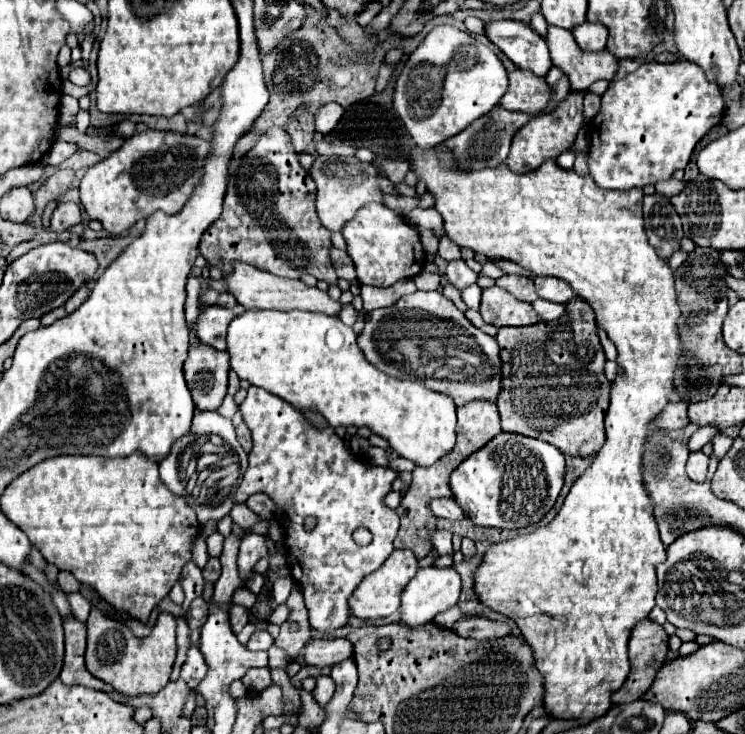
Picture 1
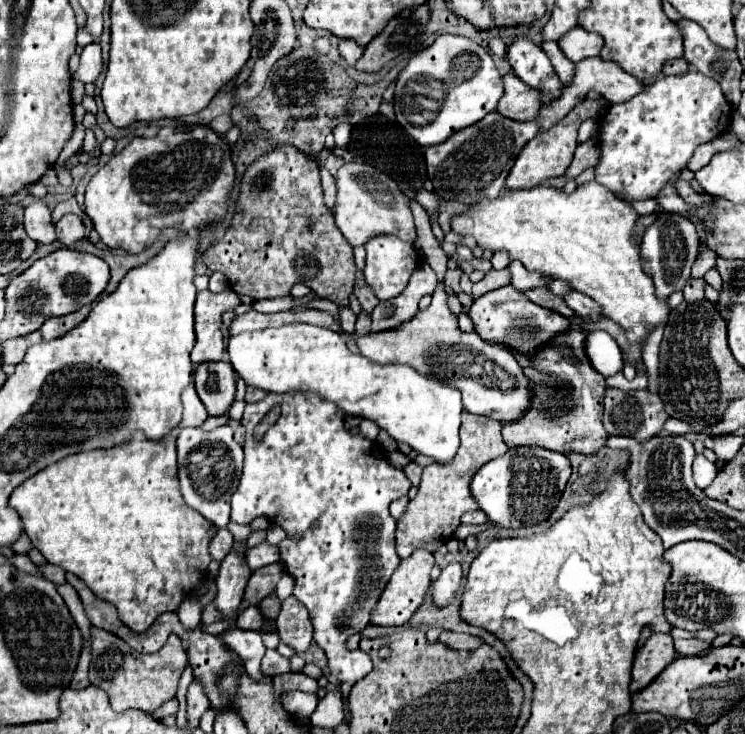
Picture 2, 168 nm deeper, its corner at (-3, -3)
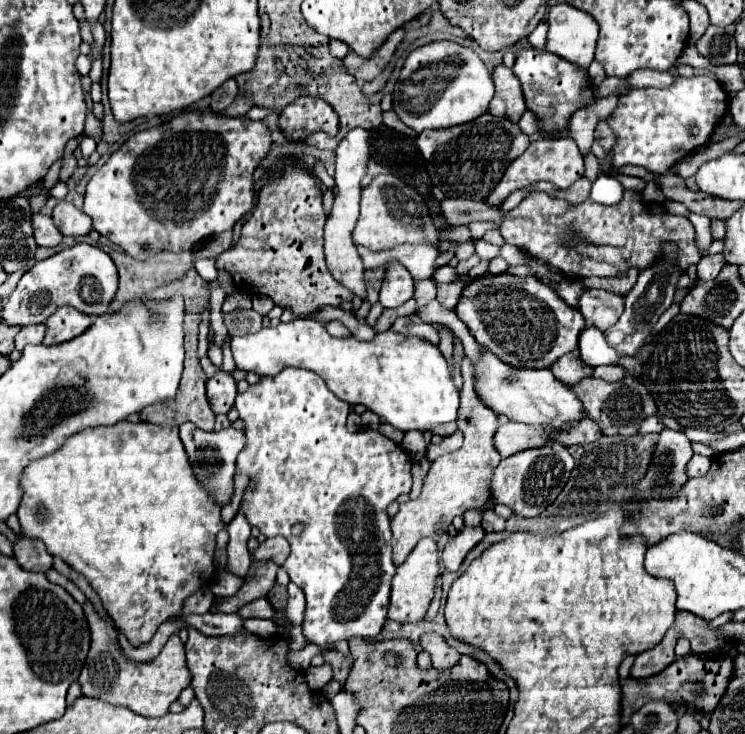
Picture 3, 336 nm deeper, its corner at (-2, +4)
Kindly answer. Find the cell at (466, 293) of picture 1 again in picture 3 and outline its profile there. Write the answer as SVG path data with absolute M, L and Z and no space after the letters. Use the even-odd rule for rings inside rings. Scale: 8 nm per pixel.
M444 265L440 269L436 269L436 275L434 275L434 281L436 283L442 283L442 281L454 281L458 279L456 277L456 269L452 265Z

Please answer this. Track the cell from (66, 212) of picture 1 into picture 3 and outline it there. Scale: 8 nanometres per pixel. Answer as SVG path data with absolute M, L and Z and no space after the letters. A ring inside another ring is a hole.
M60 201L54 207L52 221L60 229L60 233L66 237L82 237L82 235L88 235L92 229L92 219L68 201Z

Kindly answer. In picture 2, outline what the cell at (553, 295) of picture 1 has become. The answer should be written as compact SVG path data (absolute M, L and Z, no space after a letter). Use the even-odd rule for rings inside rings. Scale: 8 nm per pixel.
M569 290L565 296L563 296L565 304L569 308L573 308L573 312L577 316L589 316L591 320L597 320L601 316L601 308L597 302L593 302L589 296L581 294L581 292L575 292L575 290Z

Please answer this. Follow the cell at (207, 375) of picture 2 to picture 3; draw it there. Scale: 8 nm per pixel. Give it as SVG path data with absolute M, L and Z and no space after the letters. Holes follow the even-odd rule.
M218 371L212 379L206 381L208 401L216 415L228 413L234 407L236 399L236 381L232 375L226 375L224 371Z

